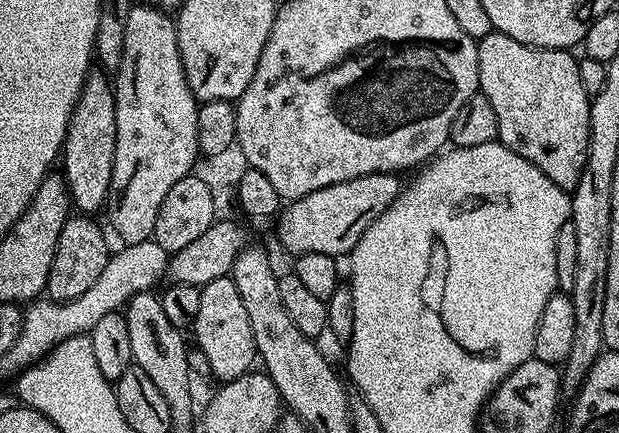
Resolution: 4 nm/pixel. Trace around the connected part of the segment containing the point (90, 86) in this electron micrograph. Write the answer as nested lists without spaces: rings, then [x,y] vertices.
[[[92,71],[83,84],[79,101],[67,124],[67,137],[61,153],[61,175],[67,182],[72,205],[83,214],[95,214],[98,208],[100,211],[106,205],[117,146],[115,89],[112,81],[102,71],[98,71]]]

